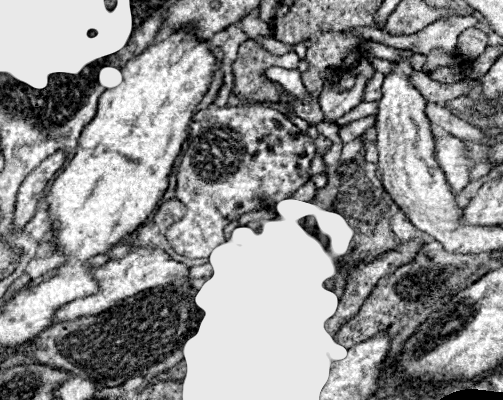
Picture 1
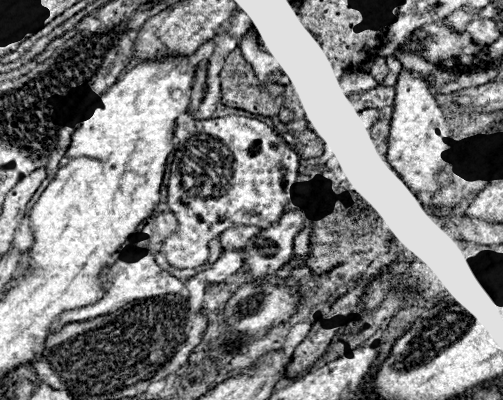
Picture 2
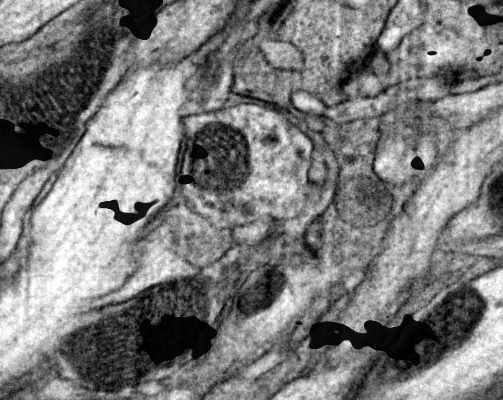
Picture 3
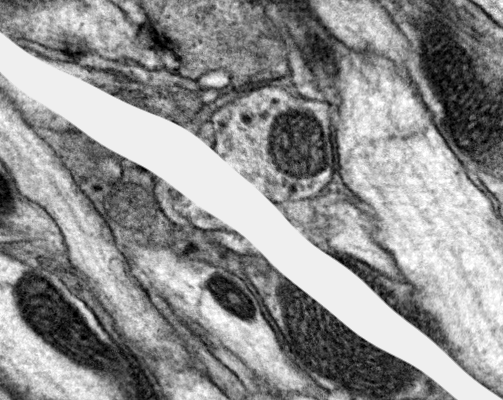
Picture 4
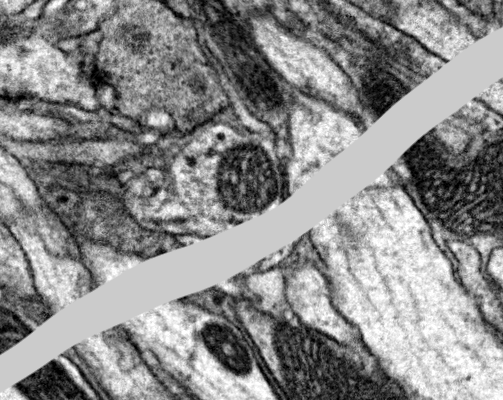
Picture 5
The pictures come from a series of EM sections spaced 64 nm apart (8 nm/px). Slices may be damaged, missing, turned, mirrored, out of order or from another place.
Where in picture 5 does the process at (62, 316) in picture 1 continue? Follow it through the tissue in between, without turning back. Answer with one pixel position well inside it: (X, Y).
(309, 296)

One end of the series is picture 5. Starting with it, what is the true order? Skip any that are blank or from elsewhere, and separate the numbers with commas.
5, 4, 3, 2, 1

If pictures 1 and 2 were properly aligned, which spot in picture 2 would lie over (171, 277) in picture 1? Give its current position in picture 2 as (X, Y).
(156, 290)

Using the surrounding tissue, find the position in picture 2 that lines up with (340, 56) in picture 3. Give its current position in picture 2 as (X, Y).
(354, 44)

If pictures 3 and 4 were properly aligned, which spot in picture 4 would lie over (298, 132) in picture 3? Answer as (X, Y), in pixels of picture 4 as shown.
(224, 107)

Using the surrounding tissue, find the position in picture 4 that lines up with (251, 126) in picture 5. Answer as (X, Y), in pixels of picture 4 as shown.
(306, 94)

